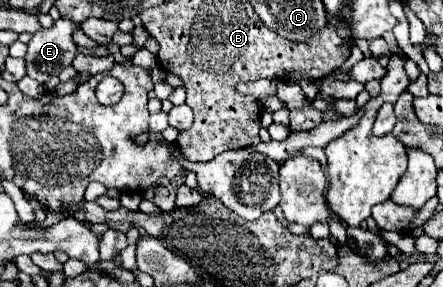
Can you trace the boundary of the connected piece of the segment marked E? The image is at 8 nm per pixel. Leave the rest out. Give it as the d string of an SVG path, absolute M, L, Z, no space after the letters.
M61 18L49 30L39 30L29 40L29 50L25 54L27 76L45 84L51 76L57 76L65 66L71 66L73 58L79 54L73 42L73 30L79 24Z

